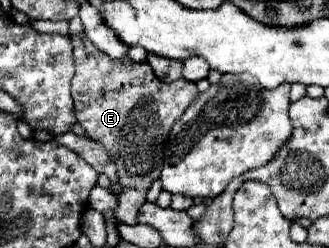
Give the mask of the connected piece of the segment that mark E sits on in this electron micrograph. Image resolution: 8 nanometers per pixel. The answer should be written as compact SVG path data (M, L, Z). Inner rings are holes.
M71 40L75 46L73 54L77 70L71 80L77 122L83 126L89 138L101 142L107 150L115 150L117 166L141 166L141 176L129 176L125 172L119 176L123 192L119 194L115 218L133 226L137 224L137 212L145 204L149 186L159 178L169 130L185 108L197 98L199 90L195 82L187 82L185 78L179 78L177 82L159 82L147 62L133 62L127 56L113 60L89 40Z

